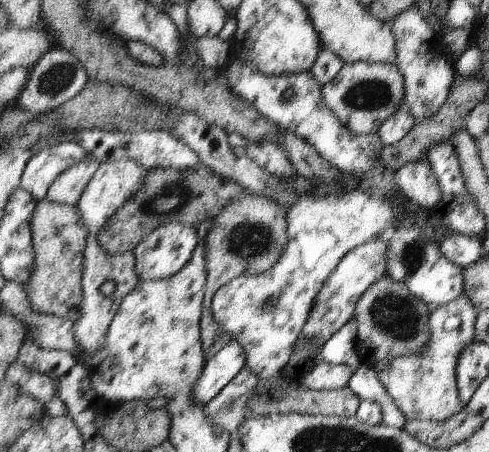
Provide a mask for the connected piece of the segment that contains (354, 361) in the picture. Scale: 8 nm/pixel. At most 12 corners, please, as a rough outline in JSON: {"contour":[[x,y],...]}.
{"contour":[[355,316],[323,345],[317,359],[348,365],[356,372],[358,323]]}

